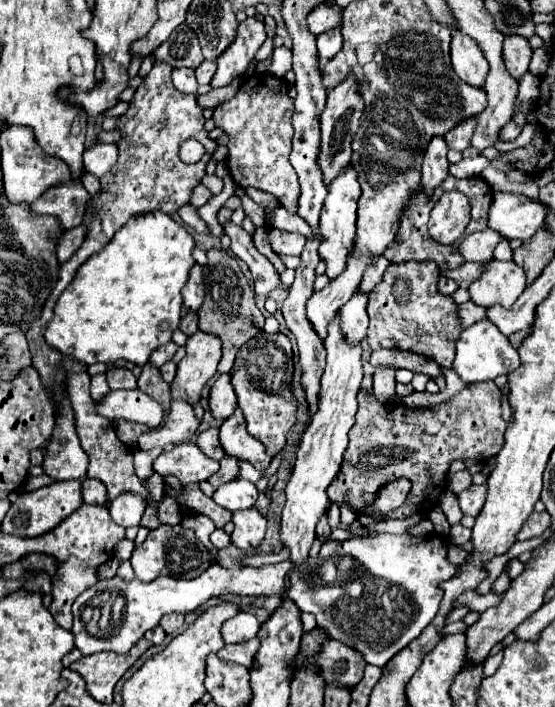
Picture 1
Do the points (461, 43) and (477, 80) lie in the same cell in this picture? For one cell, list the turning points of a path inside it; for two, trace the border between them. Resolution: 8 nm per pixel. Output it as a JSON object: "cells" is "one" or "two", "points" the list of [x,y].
{"cells":"one","points":[[465,60]]}

